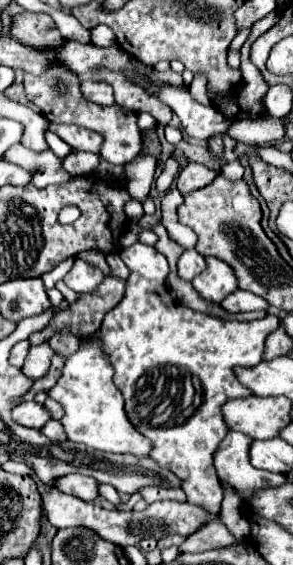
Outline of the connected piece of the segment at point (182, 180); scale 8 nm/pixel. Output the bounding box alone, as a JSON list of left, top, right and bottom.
[176,162,218,194]

